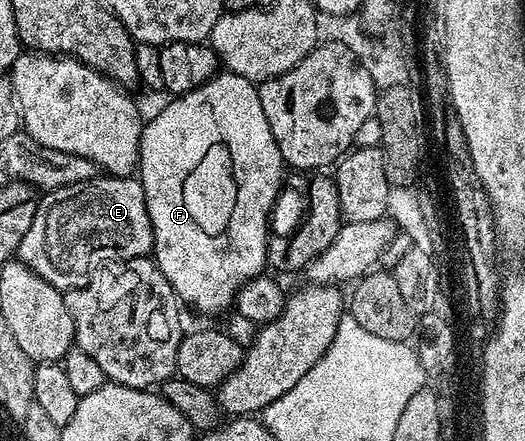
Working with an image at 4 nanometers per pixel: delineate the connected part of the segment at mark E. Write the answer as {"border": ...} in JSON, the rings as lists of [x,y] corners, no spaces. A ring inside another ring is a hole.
{"border":[[[113,175],[103,179],[107,180],[96,178],[80,184],[67,184],[63,188],[55,188],[52,192],[43,192],[38,197],[33,222],[29,222],[25,238],[21,238],[17,256],[40,280],[49,282],[54,288],[84,288],[86,284],[91,283],[98,273],[95,272],[98,268],[106,269],[124,260],[136,260],[139,256],[147,256],[155,247],[155,235],[143,197],[142,183],[135,178]]]}

